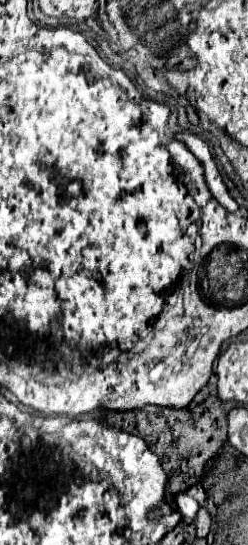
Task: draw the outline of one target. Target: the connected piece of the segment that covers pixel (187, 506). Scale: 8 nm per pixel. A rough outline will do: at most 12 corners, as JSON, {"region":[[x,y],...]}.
{"region":[[176,495],[176,509],[194,521],[198,503],[190,495]]}

